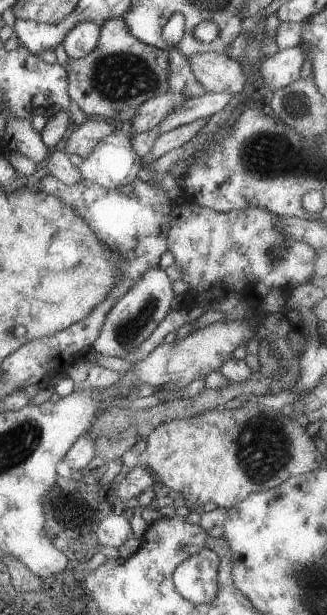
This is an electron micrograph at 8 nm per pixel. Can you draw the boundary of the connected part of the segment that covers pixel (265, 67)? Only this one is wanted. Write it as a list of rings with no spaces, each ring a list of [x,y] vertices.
[[[297,47],[279,49],[272,56],[259,63],[259,72],[267,90],[282,89],[300,78],[301,66],[306,59],[302,50]]]

